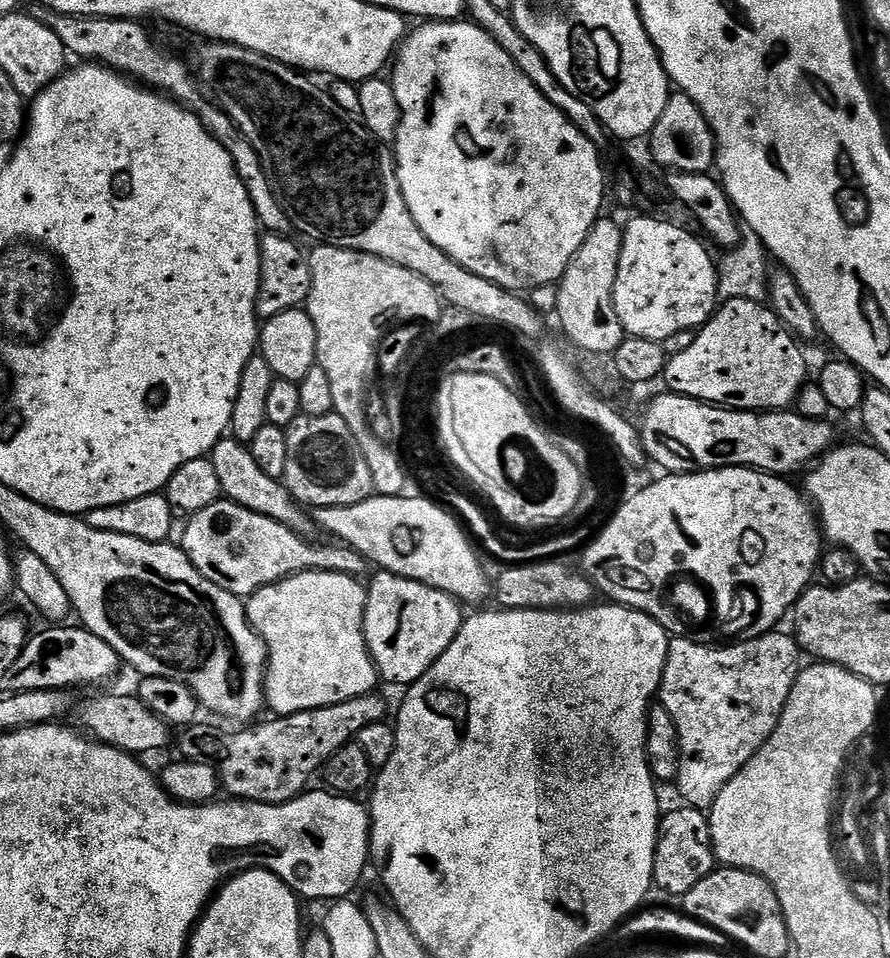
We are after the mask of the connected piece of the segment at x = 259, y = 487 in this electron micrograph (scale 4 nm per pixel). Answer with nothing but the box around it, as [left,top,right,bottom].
[208,436,315,538]

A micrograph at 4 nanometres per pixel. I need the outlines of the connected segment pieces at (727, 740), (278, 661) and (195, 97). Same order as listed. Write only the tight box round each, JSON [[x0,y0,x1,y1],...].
[[658,630,802,810],[247,572,378,716],[46,14,293,236]]

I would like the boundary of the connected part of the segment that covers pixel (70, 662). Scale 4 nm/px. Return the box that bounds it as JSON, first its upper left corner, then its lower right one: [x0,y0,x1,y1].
[2,626,122,693]

